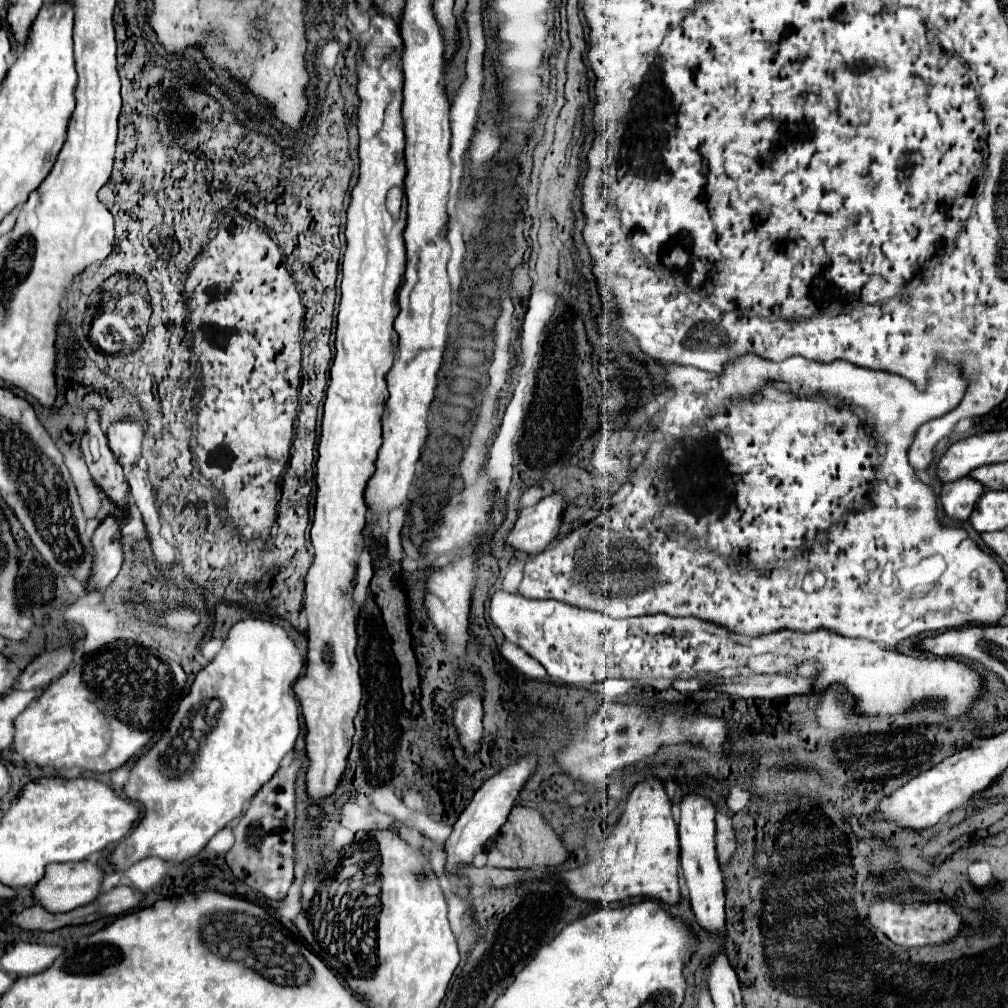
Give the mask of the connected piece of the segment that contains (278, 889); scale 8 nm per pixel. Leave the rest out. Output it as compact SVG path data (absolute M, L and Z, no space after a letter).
M299 762L283 766L257 792L247 812L233 826L235 844L227 852L227 866L233 876L271 900L283 900L293 882L293 824L295 824L295 776Z

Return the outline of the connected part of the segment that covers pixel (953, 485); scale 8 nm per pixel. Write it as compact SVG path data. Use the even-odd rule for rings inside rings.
M963 476L959 480L947 482L943 486L943 494L941 494L945 514L951 518L957 518L957 520L967 520L979 500L979 496L983 496L983 492L985 492L983 484L979 484L979 480L975 480L971 476Z

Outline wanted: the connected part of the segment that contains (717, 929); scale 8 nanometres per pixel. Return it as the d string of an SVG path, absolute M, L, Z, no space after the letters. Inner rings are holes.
M697 794L685 796L679 808L681 808L681 824L679 824L681 868L689 888L693 914L703 930L711 932L715 938L725 936L725 884L715 856L715 808L707 798Z

